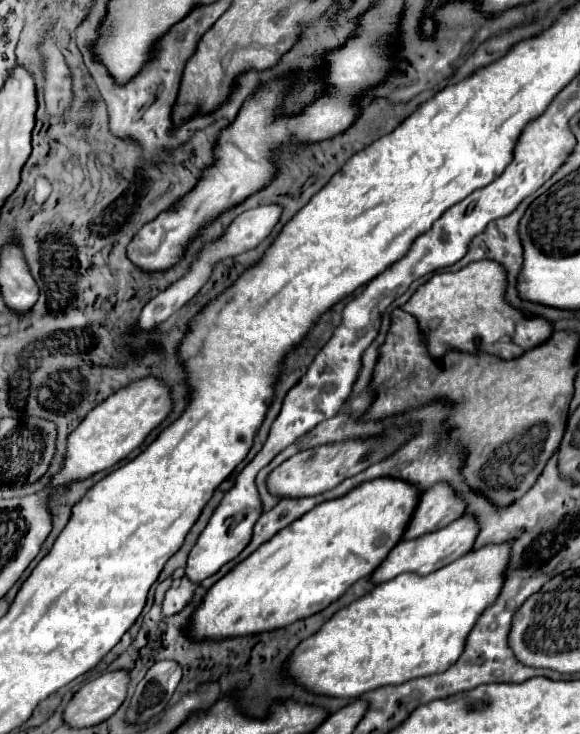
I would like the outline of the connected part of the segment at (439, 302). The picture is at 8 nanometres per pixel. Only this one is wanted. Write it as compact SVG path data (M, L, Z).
M478 261L478 263L470 263L470 265L462 267L456 273L432 275L424 285L420 285L416 289L416 293L400 309L410 313L418 321L418 329L422 331L426 349L432 359L444 357L450 349L476 353L480 349L474 343L478 337L482 339L482 349L488 355L498 355L500 359L512 359L512 357L522 355L528 349L542 345L542 341L546 341L552 335L552 325L544 319L524 319L522 311L516 311L514 307L510 307L504 301L504 291L506 291L506 271L502 271L502 267L498 267L498 263Z

